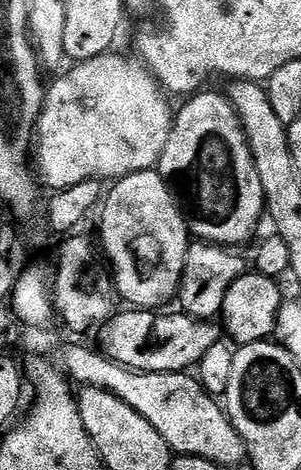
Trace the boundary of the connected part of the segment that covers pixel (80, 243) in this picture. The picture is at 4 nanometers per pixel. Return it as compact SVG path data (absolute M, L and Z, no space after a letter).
M81 234L62 239L65 241L57 252L57 273L52 273L51 291L56 315L65 319L65 324L71 331L85 332L88 328L96 329L104 325L105 321L114 315L115 307L113 308L108 294L105 293L105 280L101 277L102 261L99 259L98 249L95 244L93 249L93 244L87 237L77 235Z

